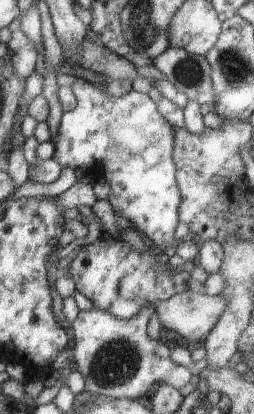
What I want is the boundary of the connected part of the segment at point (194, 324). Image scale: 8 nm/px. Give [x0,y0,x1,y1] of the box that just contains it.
[153,290,226,346]

